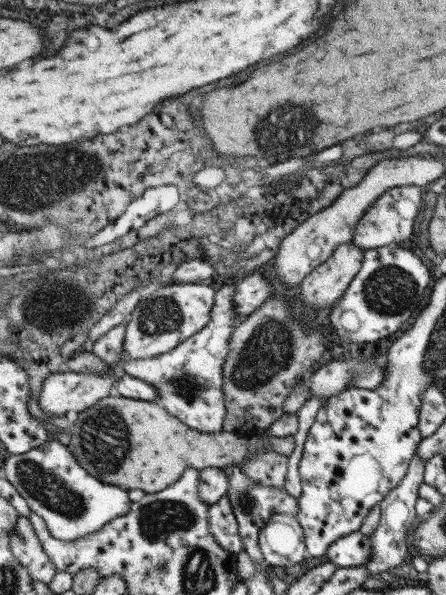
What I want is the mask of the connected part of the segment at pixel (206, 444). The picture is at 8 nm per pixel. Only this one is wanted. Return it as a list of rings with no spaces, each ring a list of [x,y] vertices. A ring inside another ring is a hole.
[[[109,396],[89,409],[84,409],[70,429],[73,431],[71,453],[78,457],[79,463],[93,477],[127,491],[140,489],[149,494],[173,485],[178,481],[181,471],[242,465],[258,448],[285,456],[295,449],[291,435],[273,437],[266,430],[254,436],[248,431],[234,433],[221,430],[204,434],[175,419],[155,401],[123,396]]]

